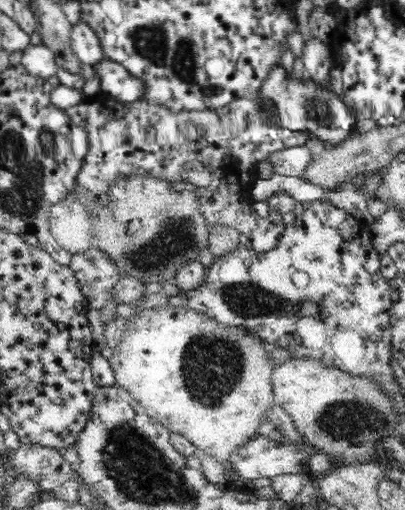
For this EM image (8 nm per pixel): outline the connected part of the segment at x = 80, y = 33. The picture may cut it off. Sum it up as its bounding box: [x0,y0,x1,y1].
[71,22,103,65]

